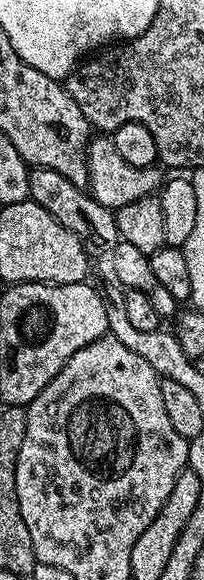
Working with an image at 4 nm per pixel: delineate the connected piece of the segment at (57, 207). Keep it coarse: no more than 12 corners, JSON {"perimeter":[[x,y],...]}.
{"perimeter":[[30,168],[29,198],[88,256],[121,242],[115,211],[53,169]]}

